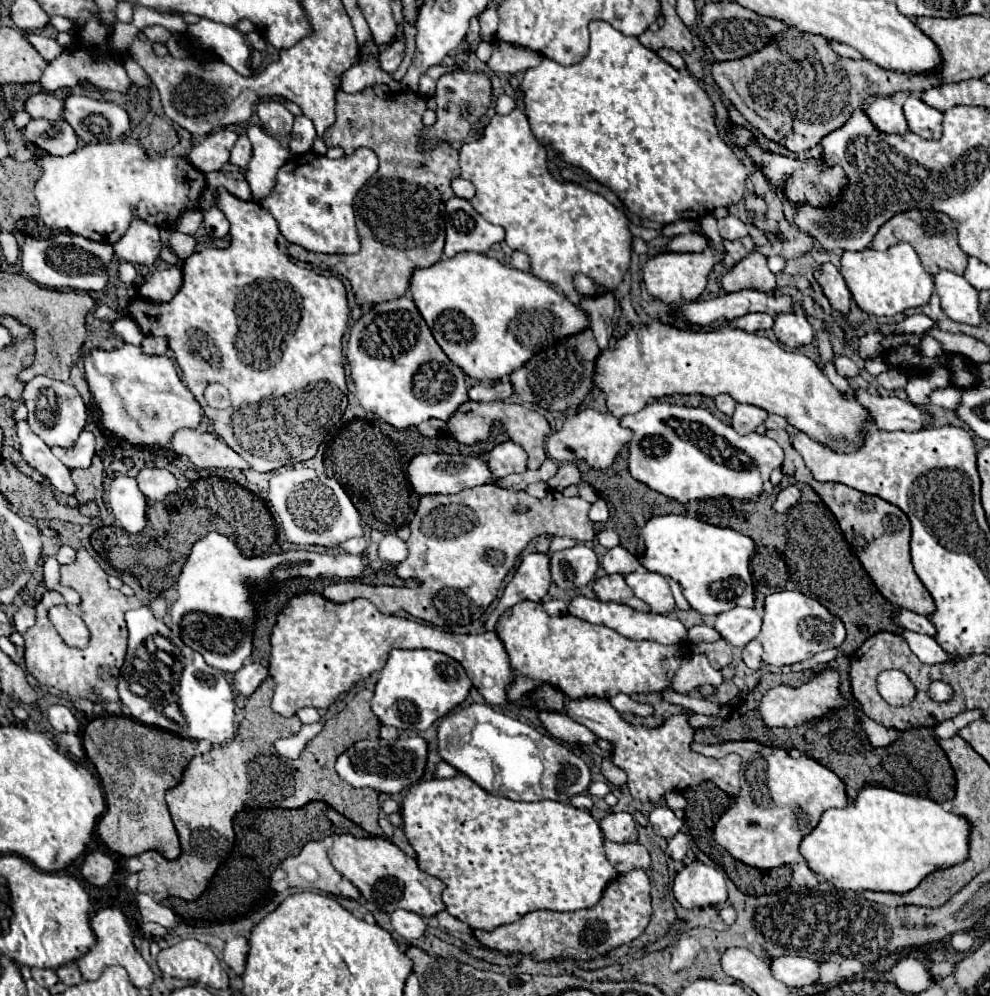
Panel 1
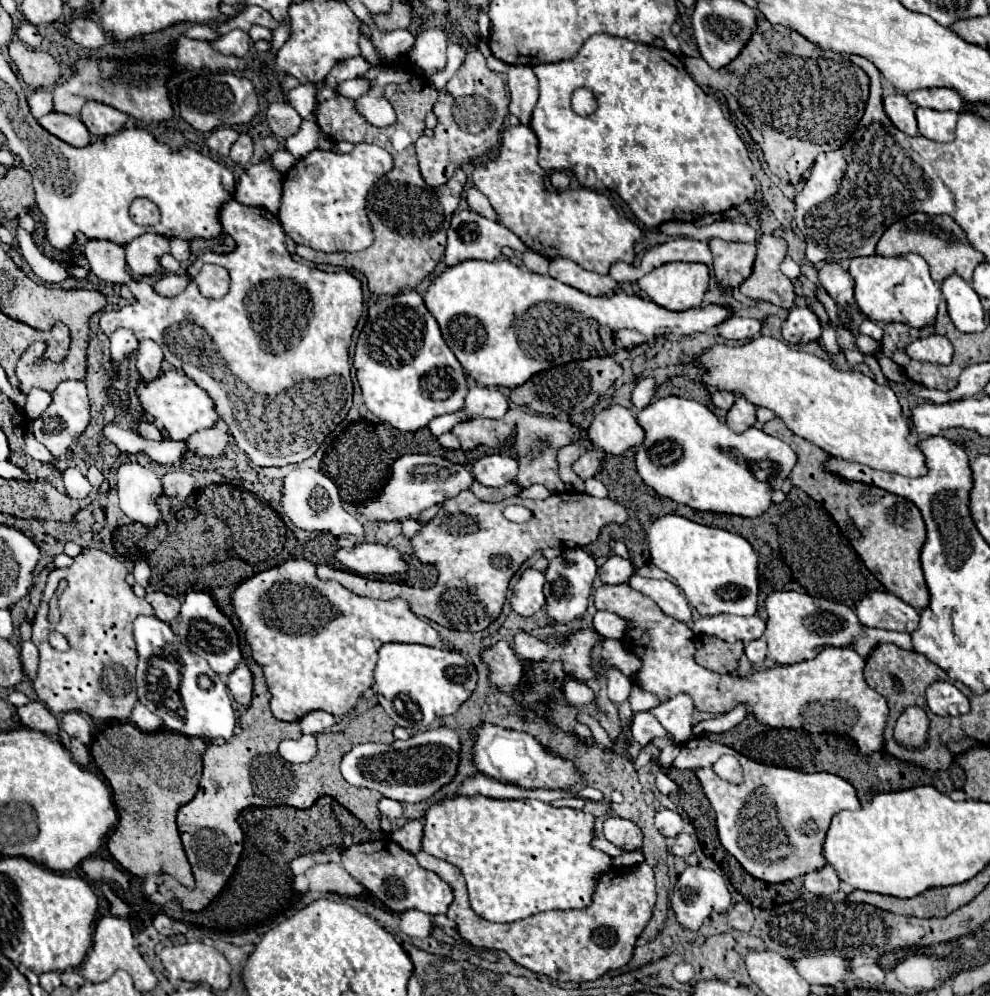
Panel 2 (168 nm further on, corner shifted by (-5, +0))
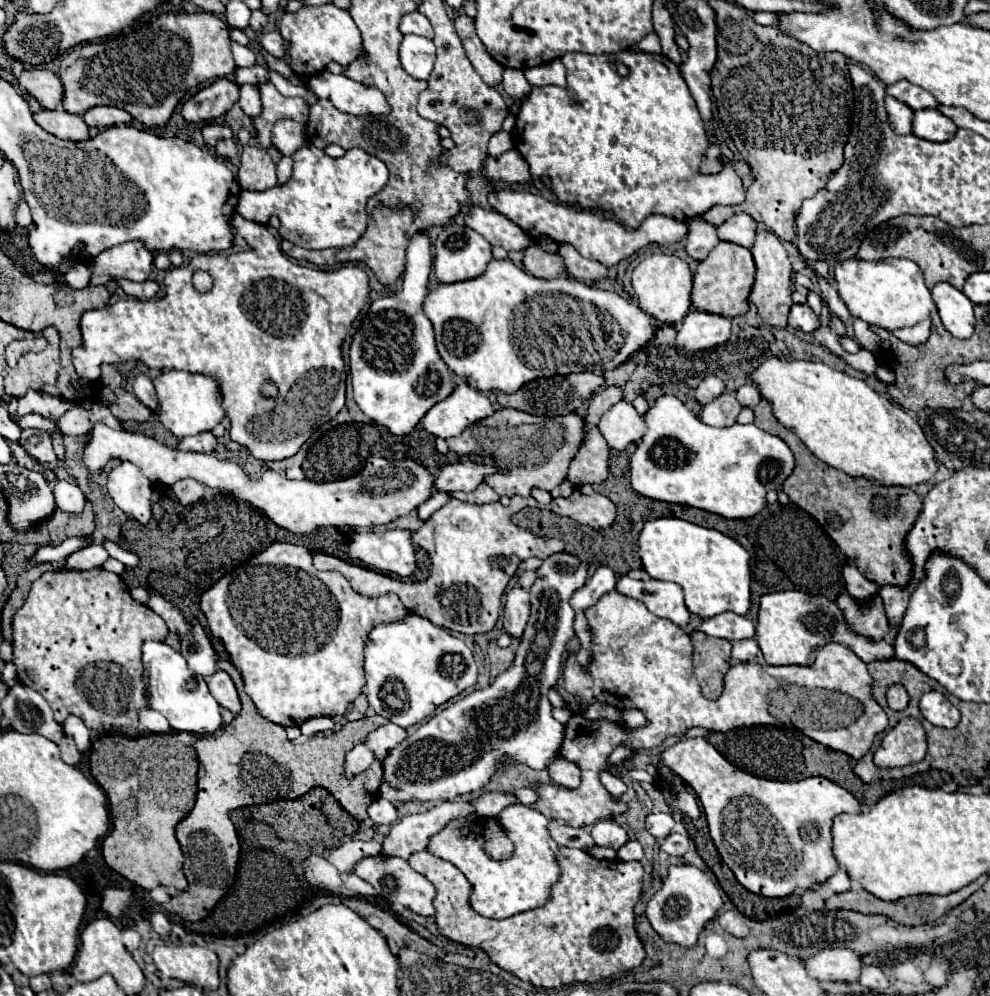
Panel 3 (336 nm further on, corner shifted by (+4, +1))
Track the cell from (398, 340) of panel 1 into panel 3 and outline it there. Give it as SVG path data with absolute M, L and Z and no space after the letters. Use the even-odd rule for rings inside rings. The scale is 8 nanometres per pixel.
M417 233L411 239L403 289L371 303L349 351L349 371L357 407L393 435L409 435L423 415L455 389L453 375L435 347L433 325L421 309L427 295L427 275L431 271L429 247L431 241L427 233ZM427 385L433 385L433 389L427 389Z

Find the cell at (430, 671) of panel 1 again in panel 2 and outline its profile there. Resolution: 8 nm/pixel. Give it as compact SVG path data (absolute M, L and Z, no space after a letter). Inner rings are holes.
M388 642L378 650L380 658L374 670L374 690L386 714L404 728L426 728L434 718L454 714L476 688L478 672L458 650L442 650L422 644Z

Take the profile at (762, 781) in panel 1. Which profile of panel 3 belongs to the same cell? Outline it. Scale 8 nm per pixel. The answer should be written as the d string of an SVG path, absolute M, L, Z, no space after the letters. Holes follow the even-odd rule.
M681 739L661 753L663 763L683 777L697 793L707 815L711 839L735 873L737 881L763 897L785 897L795 891L807 891L811 885L831 877L839 865L831 857L831 821L839 813L859 813L857 799L837 783L825 777L807 777L801 781L775 781L755 777L731 765L707 739Z

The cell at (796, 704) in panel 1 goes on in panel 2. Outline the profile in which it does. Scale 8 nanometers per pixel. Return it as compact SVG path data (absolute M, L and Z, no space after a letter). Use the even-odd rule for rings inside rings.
M628 584L600 586L594 592L596 610L612 612L624 618L626 632L622 646L642 660L634 682L666 702L678 694L688 694L700 712L726 714L744 704L758 722L772 728L804 728L812 734L842 734L852 738L864 756L882 750L882 732L888 720L886 700L864 680L866 660L852 648L824 648L814 660L790 666L758 670L748 678L738 674L714 674L696 664L694 634L676 618L668 618L648 596L632 590Z

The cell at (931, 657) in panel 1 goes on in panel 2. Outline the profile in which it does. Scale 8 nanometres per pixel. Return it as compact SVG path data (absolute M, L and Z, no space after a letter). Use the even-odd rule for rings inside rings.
M772 592L764 604L768 612L764 638L768 642L768 658L776 664L798 664L812 660L826 646L850 646L860 652L862 658L868 658L878 644L896 644L898 648L912 650L910 634L892 632L892 630L868 630L860 626L856 612L840 602L826 598L812 598L802 592Z

